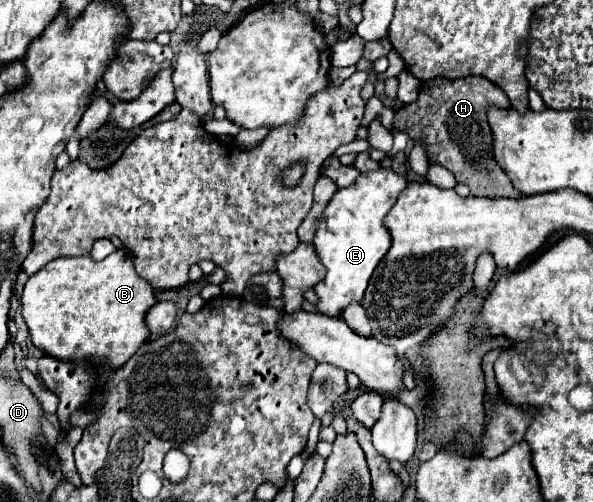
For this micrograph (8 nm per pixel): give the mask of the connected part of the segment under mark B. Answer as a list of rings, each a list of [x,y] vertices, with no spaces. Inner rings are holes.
[[[125,249],[95,261],[91,255],[61,257],[29,277],[21,295],[21,313],[31,341],[59,361],[93,361],[119,369],[147,341],[145,315],[157,303],[153,289],[133,271]]]

